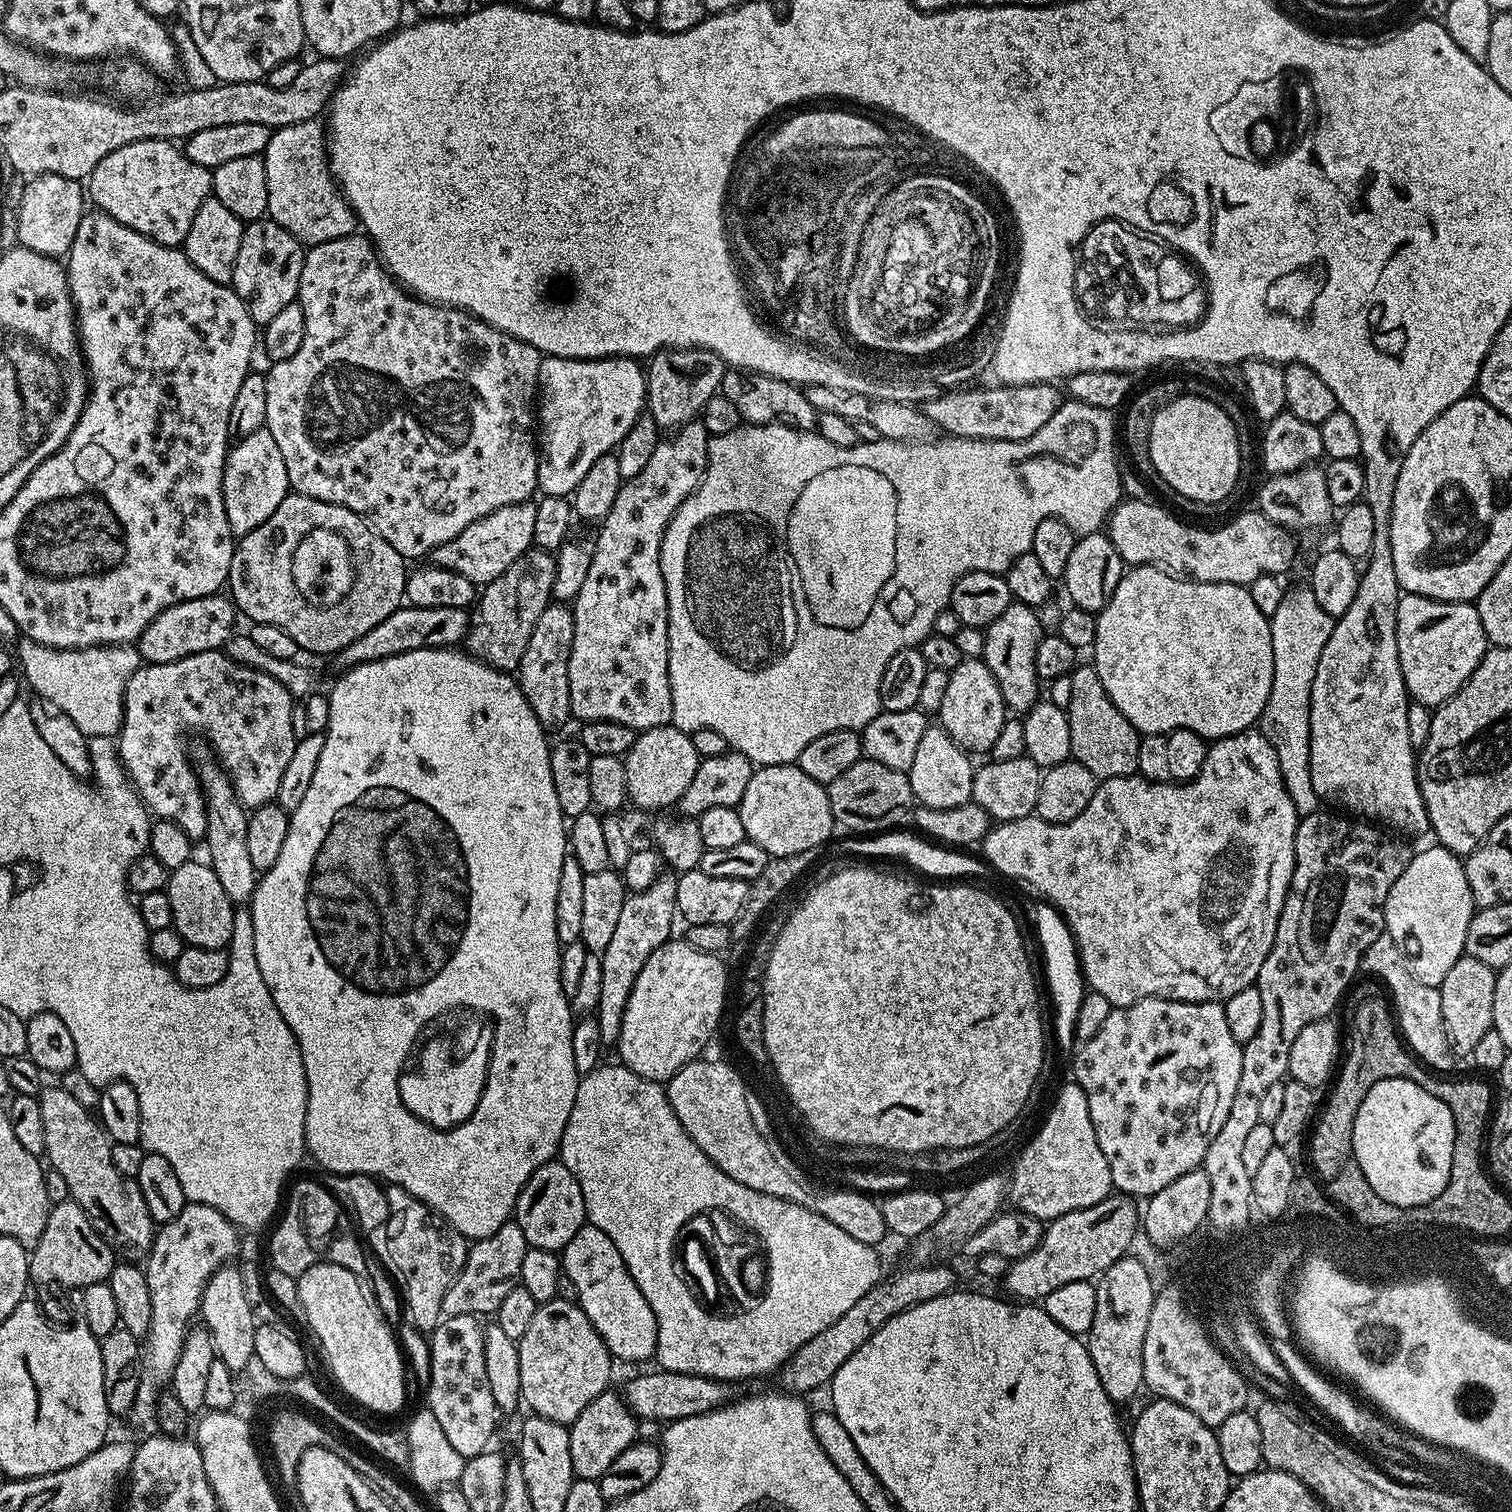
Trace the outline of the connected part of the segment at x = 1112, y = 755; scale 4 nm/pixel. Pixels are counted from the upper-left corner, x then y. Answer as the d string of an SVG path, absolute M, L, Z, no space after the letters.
M1088 670L1085 676L1078 676L1078 674L1072 676L1070 706L1066 711L1072 747L1071 759L1086 766L1086 770L1090 770L1090 774L1094 774L1097 781L1137 775L1140 767L1138 754L1141 733L1137 732L1135 726L1124 717L1122 710L1118 710L1118 706L1110 702L1095 671Z

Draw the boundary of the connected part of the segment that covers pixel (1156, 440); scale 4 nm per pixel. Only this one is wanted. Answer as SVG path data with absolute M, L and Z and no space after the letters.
M1179 396L1154 414L1150 434L1148 435L1148 453L1156 467L1156 476L1164 479L1174 491L1188 500L1197 500L1200 504L1215 506L1226 494L1234 490L1240 477L1240 443L1234 422L1226 410L1217 401L1208 400L1205 396Z

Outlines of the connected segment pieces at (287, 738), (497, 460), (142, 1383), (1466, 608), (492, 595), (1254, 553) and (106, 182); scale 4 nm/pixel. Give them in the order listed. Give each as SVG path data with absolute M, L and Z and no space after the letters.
M223 651L190 654L178 662L165 664L141 663L140 668L126 683L124 696L124 717L118 735L120 765L128 773L129 781L136 790L144 807L153 817L169 820L182 830L193 842L204 840L208 819L203 799L198 798L195 783L180 784L180 732L193 728L204 732L206 739L216 751L215 759L232 780L237 798L245 809L251 810L271 804L278 794L282 773L294 755L298 739L298 724L292 721L292 696L288 684L279 684L274 677L260 669L232 661Z
M353 234L346 238L334 238L330 242L313 244L305 251L304 261L302 262L302 278L300 279L298 302L302 306L302 314L306 314L306 335L302 337L302 346L298 346L298 350L291 358L277 360L271 365L272 369L267 369L266 418L264 419L264 427L268 429L270 434L274 434L274 442L278 445L278 451L282 453L282 462L286 462L288 487L293 493L309 496L322 502L337 504L354 514L358 514L368 523L368 527L376 531L383 540L390 542L390 546L394 546L394 550L398 550L398 554L405 558L411 558L411 556L427 557L438 546L450 542L450 538L458 538L458 534L462 534L462 530L466 530L466 526L470 526L478 518L482 518L502 506L531 501L537 495L538 489L536 483L538 482L540 454L538 451L538 420L534 415L534 405L538 400L538 370L540 369L540 361L542 359L542 353L539 350L534 346L524 344L518 338L514 338L494 326L490 326L486 321L479 320L477 316L471 316L468 312L463 312L460 308L429 304L427 300L420 300L416 296L413 296L412 293L404 291L393 280L391 274L385 270L379 256L376 254L375 246L368 239L367 235L364 234Z
M191 1202L185 1204L182 1214L178 1214L178 1218L163 1225L155 1233L152 1250L146 1257L146 1267L144 1268L146 1282L150 1282L150 1330L142 1348L142 1371L138 1382L138 1394L134 1397L134 1406L130 1413L131 1419L134 1418L138 1423L144 1424L147 1420L151 1421L155 1417L156 1406L160 1403L162 1393L169 1387L174 1374L174 1366L178 1366L178 1354L182 1354L184 1339L188 1337L189 1331L197 1319L202 1294L206 1290L208 1280L219 1268L225 1267L231 1261L228 1260L231 1256L233 1258L237 1255L241 1237L236 1225L231 1224L221 1212L205 1204Z
M1401 595L1396 611L1398 662L1409 697L1417 704L1437 709L1474 674L1490 645L1482 630L1475 603L1463 600L1431 600Z
M530 547L507 568L502 575L494 578L489 584L483 585L478 596L478 603L470 616L470 627L462 644L468 655L497 668L500 672L515 673L522 662L522 654L526 654L526 642L530 642L530 634L534 634L534 626L552 600L552 587L556 573L556 558L544 548Z
M1127 500L1117 504L1116 509L1110 513L1106 521L1106 535L1115 546L1120 559L1128 566L1154 564L1201 584L1252 586L1255 580L1260 580L1263 576L1276 576L1279 572L1286 571L1296 556L1293 533L1280 524L1270 522L1270 518L1266 518L1259 510L1241 511L1224 522L1229 524L1224 524L1221 528L1195 528L1192 524L1183 524L1178 517L1171 516L1166 509L1159 508L1156 504L1147 504L1144 500Z
M143 140L106 154L87 177L86 192L99 211L122 222L122 226L130 226L130 230L138 230L159 244L180 248L190 234L198 206L212 196L212 174L198 162L190 162L173 141Z

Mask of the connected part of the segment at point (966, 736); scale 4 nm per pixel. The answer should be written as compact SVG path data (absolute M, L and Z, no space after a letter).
M965 658L948 674L946 698L942 698L938 719L939 727L945 728L949 738L965 752L991 753L1006 719L1006 707L1002 690L999 689L994 674L990 674L990 670L984 665L983 659Z

